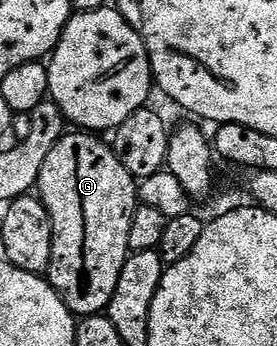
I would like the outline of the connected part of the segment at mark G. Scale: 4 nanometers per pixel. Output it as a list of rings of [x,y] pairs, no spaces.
[[[73,133],[63,135],[61,141],[52,149],[52,153],[48,153],[48,157],[44,160],[44,167],[40,169],[36,194],[48,209],[48,217],[52,221],[52,257],[48,268],[48,282],[53,287],[54,292],[66,302],[66,308],[74,312],[75,316],[85,317],[103,314],[110,306],[112,297],[116,293],[116,281],[120,281],[120,269],[124,269],[126,256],[131,254],[128,245],[128,229],[132,229],[132,217],[134,216],[134,210],[140,206],[140,200],[138,197],[138,183],[134,175],[128,173],[128,169],[124,169],[124,165],[116,157],[113,146],[109,142],[101,143],[98,140],[101,138],[94,133],[74,134],[78,135],[73,135]]]

